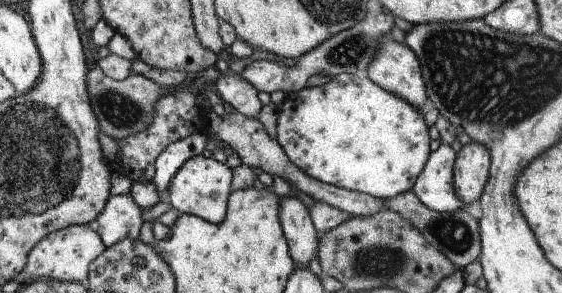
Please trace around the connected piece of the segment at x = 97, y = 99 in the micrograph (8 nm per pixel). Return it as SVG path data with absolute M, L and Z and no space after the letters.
M98 66L89 71L88 86L94 113L105 134L115 141L147 130L156 118L157 102L168 93L168 90L153 82L153 79L145 78L145 75L131 72L127 78L117 81L106 75Z

